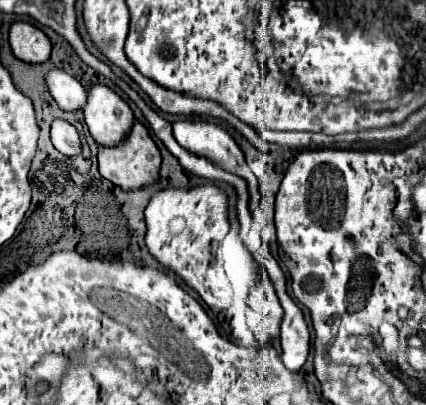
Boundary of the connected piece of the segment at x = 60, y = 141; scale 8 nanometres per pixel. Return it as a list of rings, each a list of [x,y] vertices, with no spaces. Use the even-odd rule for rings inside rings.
[[[54,120],[50,136],[52,136],[54,148],[58,152],[62,152],[64,156],[72,158],[82,152],[82,142],[80,142],[78,130],[72,124],[68,124],[66,120]]]

